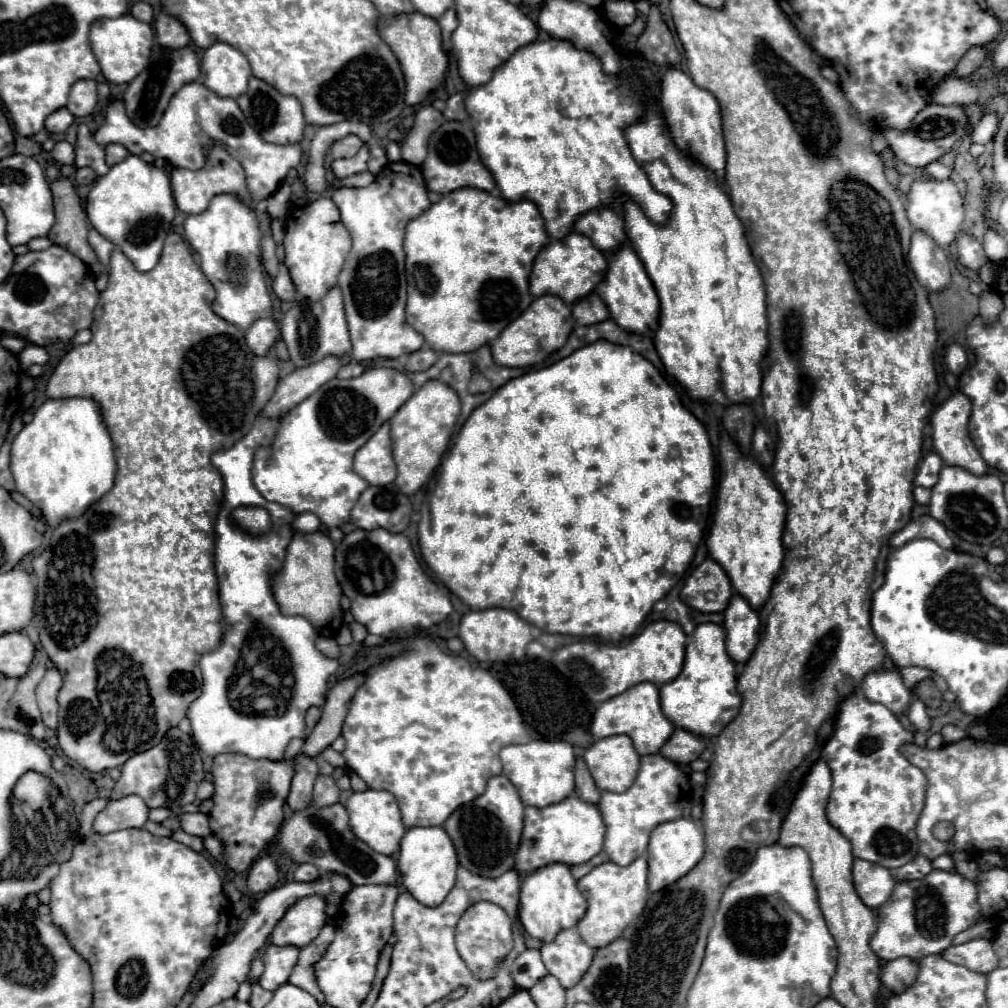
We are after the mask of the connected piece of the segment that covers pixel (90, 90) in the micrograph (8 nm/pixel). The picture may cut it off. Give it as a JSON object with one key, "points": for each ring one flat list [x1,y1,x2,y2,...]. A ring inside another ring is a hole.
{"points":[[77,81,71,87,67,109,75,117,85,117,85,115,93,113,95,105,97,105,97,83,95,81]]}

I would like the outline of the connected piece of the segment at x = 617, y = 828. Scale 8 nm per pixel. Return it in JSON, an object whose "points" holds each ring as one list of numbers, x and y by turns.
{"points":[[645,755,641,757,641,769,635,783,623,793,601,791,599,809,607,825,603,851,617,865,629,865,637,857,647,853,647,843,651,831,665,821,675,821,683,817,683,809,691,799,689,779,663,755]]}

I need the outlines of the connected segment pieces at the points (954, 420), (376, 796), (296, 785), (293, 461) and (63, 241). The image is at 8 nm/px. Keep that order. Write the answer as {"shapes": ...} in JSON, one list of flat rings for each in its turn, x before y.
{"shapes":[[[955,393,951,395,945,403,937,405,933,411,931,411,931,417,929,417,929,425,933,429,933,447,937,451,937,455,943,459,943,463,951,463,951,465,959,465,975,475,985,475,987,473,987,465,983,461,983,457,979,455,977,447,973,445,971,437,969,437,969,431,967,431,967,421,969,421,969,415,971,415,971,401,967,399,967,395,963,393]],[[367,789,363,793,353,793,347,799,347,813,349,813,349,823,351,823,353,833,359,839,363,839,373,851,381,855,393,855,395,851,399,851,399,841,405,833,405,825,401,821,397,799,389,791]],[[299,753,293,759,293,779,291,779,291,789,287,797,287,805,293,811,299,811,299,807,307,807,307,803,313,801,313,783,319,775,317,761,315,757]],[[369,367,359,377,327,381,283,417,275,447,255,451,255,487,267,501,283,503,295,513,315,513,327,529,341,527,363,489,369,487,353,471,355,451,395,415,411,391,415,391,411,379,389,367]],[[61,177,51,183,55,199,55,225,49,231,49,241,79,257,85,265,97,263,97,255,87,241,87,213,69,179]]]}

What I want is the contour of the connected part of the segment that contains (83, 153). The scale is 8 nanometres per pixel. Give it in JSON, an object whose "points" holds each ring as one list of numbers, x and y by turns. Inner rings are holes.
{"points":[[79,125,77,143,75,143,75,165,87,165,97,175,105,175,109,171,105,163,105,151,101,145,95,143,93,131,87,125]]}

